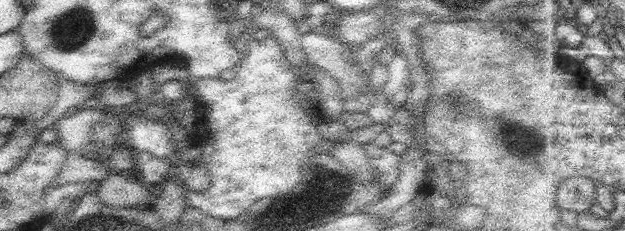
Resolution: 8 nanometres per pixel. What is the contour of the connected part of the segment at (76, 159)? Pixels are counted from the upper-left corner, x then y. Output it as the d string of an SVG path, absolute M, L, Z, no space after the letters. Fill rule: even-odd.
M70 152L67 154L60 174L62 174L62 180L78 183L100 179L104 172L105 165L101 161L82 156L80 152Z

